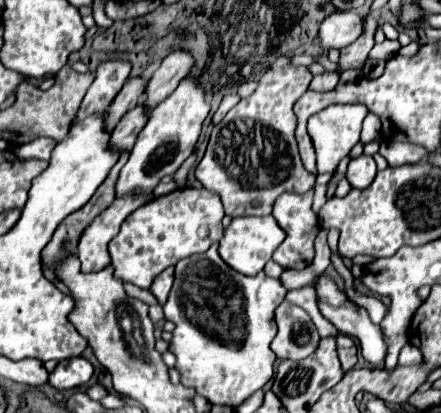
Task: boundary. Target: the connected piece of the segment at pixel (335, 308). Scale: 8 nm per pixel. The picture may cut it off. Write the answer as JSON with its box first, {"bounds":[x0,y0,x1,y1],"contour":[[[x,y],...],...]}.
{"bounds":[316,274,387,364],"contour":[[[320,274],[316,276],[316,296],[318,296],[318,308],[320,308],[320,314],[330,320],[334,325],[334,328],[340,332],[340,334],[346,334],[346,336],[356,336],[358,338],[361,354],[372,364],[378,364],[378,362],[384,362],[384,356],[386,356],[387,346],[384,342],[382,330],[379,325],[372,324],[370,318],[368,318],[368,312],[364,308],[358,308],[356,304],[352,304],[346,294],[336,286],[336,282],[326,276],[326,274]]]}

